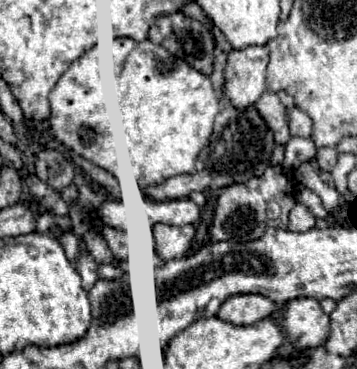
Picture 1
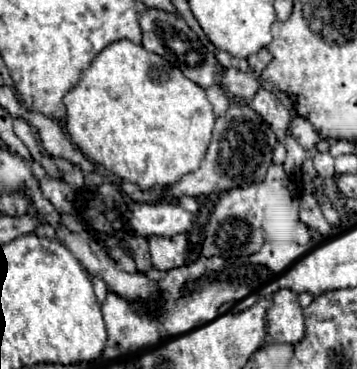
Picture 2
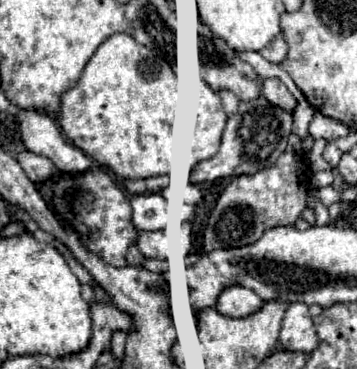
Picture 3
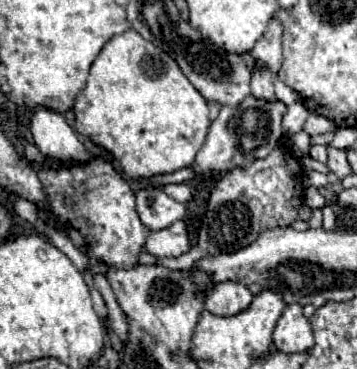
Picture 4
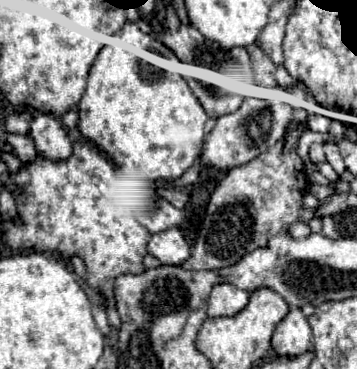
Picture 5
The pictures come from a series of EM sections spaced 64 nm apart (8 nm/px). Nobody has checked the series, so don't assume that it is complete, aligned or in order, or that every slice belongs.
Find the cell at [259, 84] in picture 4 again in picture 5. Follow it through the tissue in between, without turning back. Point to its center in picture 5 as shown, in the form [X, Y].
[263, 68]

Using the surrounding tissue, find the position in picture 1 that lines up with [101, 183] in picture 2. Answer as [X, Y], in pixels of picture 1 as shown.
[89, 181]

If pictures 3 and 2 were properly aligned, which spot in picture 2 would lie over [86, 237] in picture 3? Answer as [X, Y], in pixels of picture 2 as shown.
[96, 241]

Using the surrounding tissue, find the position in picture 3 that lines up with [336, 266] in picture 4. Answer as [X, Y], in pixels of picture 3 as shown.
[340, 266]

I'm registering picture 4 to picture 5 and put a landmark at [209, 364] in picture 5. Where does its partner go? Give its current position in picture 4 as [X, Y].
[210, 361]

